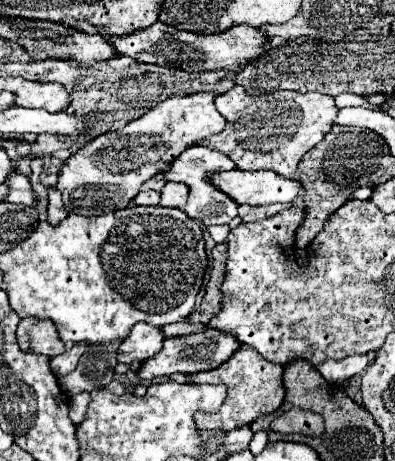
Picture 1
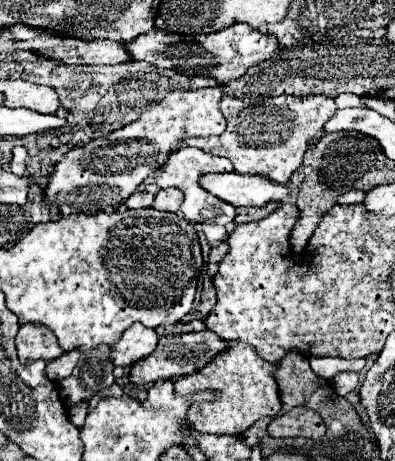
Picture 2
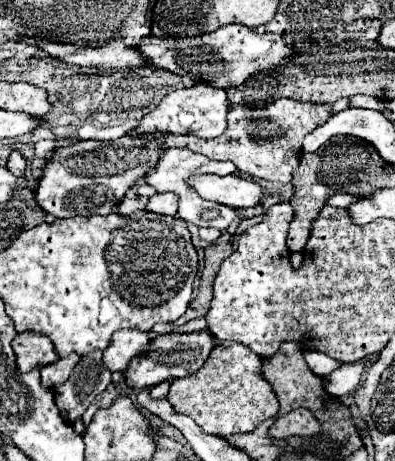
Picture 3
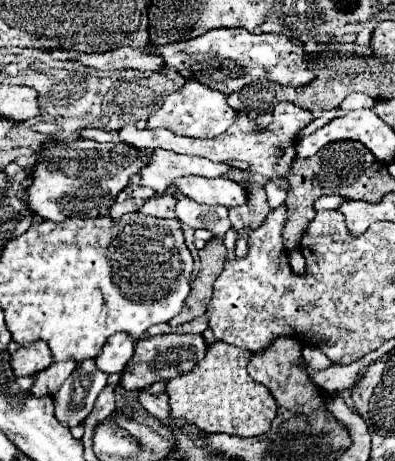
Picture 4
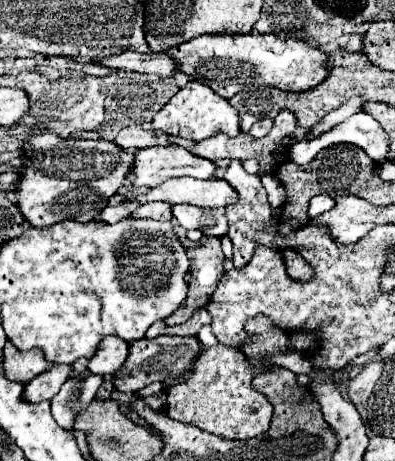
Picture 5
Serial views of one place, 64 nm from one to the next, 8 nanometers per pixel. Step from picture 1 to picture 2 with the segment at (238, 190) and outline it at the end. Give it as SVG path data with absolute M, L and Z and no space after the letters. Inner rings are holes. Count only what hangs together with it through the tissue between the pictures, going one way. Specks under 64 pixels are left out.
M204 174L200 176L200 186L232 204L232 206L264 206L268 202L286 202L290 190L280 184L272 184L264 176L244 176L244 174Z

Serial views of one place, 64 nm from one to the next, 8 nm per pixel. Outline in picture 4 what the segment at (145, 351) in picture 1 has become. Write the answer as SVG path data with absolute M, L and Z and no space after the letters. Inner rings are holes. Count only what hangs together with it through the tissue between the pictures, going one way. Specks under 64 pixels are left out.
M124 332L110 336L106 340L102 352L94 358L96 368L100 368L100 372L104 372L104 374L112 374L112 372L120 374L124 370L124 366L128 364L128 360L132 358L134 344L136 344L136 340L132 340L130 336L124 336Z

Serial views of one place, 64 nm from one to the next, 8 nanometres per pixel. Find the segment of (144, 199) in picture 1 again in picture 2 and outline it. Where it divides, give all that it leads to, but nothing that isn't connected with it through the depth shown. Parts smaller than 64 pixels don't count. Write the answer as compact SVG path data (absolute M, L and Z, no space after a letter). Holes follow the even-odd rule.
M136 190L130 196L130 200L126 202L126 208L148 208L148 206L152 206L152 200L154 200L154 194L146 194L146 192Z

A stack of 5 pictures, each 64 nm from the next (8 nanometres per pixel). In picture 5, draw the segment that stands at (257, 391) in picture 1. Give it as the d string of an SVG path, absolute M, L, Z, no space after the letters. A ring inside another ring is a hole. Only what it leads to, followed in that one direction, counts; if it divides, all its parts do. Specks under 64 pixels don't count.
M224 344L206 348L196 360L190 380L172 386L166 392L166 414L172 420L198 426L200 430L226 440L248 440L264 434L270 426L272 404L260 392L252 390L252 378L254 368L242 350L234 350Z

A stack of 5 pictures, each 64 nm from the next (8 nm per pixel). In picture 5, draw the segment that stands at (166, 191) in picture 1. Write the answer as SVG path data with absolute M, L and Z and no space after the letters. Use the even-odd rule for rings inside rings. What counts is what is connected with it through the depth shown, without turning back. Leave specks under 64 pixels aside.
M150 202L150 204L142 204L138 206L132 216L136 218L152 218L152 220L172 220L172 212L170 212L170 204L164 202Z

